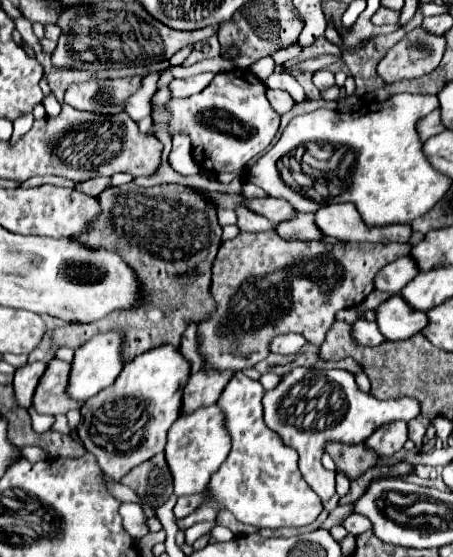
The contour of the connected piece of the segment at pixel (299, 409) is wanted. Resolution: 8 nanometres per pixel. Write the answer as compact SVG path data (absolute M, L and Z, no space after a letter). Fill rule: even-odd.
M297 367L283 377L283 381L273 389L265 391L263 395L263 409L265 409L265 423L283 439L285 445L293 447L299 453L299 471L307 485L327 501L335 495L335 473L327 471L321 465L323 447L327 441L339 443L361 443L365 441L379 425L391 423L397 419L411 421L419 415L417 399L401 397L401 399L387 399L379 401L367 393L363 393L353 373L341 369L317 371Z

